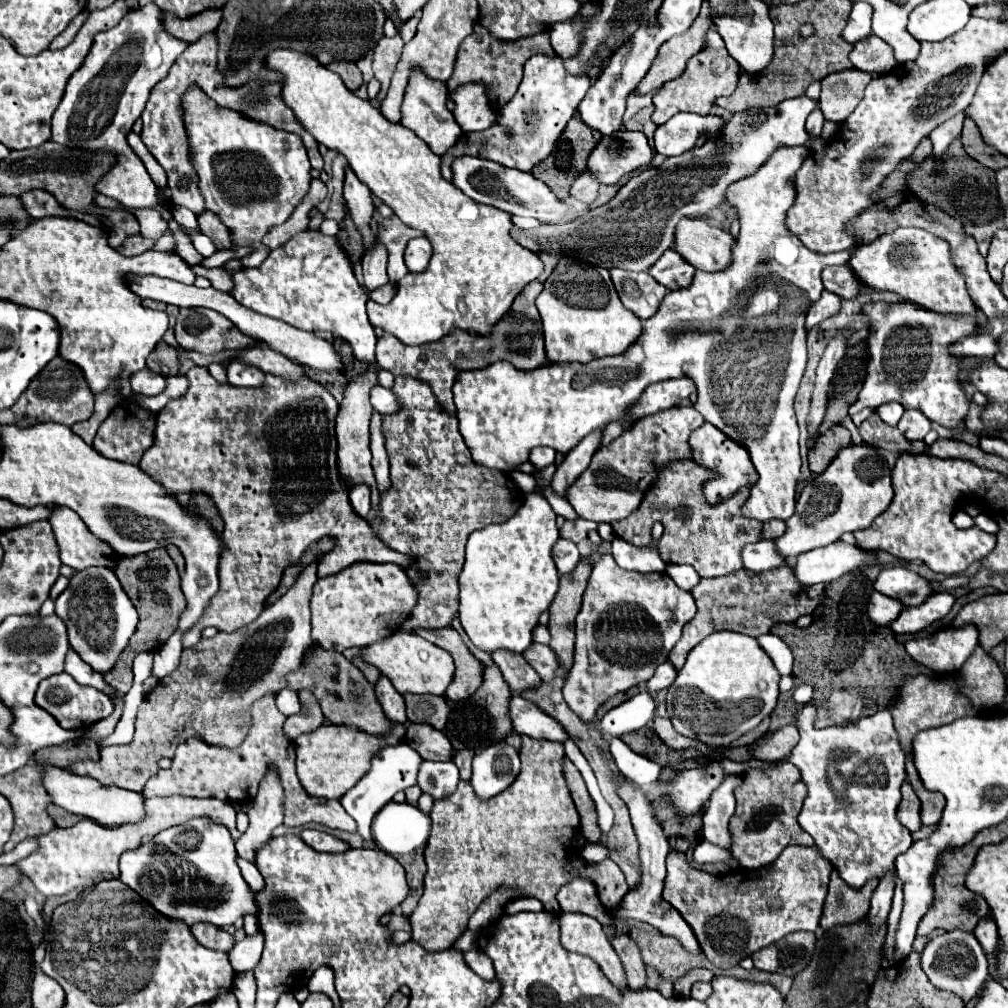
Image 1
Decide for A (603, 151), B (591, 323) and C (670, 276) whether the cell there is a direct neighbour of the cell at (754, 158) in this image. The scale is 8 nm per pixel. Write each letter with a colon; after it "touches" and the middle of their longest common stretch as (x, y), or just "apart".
A: touches (639, 170)
B: touches (600, 265)
C: touches (659, 258)

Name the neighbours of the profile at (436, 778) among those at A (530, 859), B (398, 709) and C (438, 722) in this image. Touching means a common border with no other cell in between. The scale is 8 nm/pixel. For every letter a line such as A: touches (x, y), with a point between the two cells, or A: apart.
A: touches (451, 794)
B: apart
C: apart

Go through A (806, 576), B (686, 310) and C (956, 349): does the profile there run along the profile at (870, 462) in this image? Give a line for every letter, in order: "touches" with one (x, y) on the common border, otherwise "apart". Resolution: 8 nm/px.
A: touches (815, 548)
B: touches (794, 506)
C: apart

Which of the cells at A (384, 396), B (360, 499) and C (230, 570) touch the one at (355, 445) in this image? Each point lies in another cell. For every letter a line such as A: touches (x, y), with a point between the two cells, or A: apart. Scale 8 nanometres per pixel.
A: touches (369, 397)
B: touches (361, 482)
C: touches (337, 449)

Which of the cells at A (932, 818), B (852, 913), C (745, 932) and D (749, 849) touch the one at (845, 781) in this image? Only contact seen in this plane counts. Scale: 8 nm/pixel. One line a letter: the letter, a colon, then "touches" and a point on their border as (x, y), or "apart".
A: touches (905, 768)
B: touches (849, 884)
C: touches (825, 857)
D: touches (803, 802)

